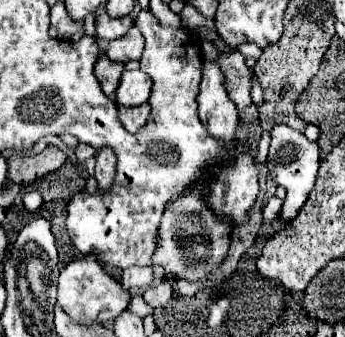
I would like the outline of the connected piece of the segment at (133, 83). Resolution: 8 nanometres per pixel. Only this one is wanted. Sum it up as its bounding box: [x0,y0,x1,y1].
[114,70,150,106]

